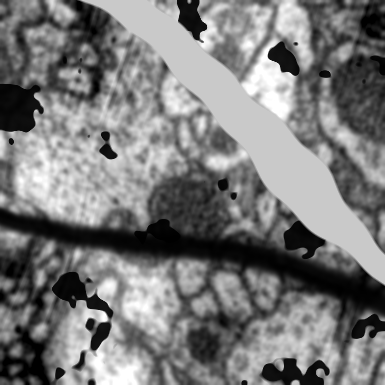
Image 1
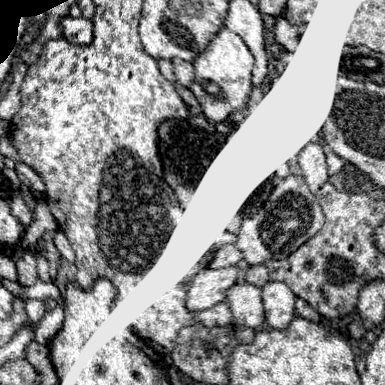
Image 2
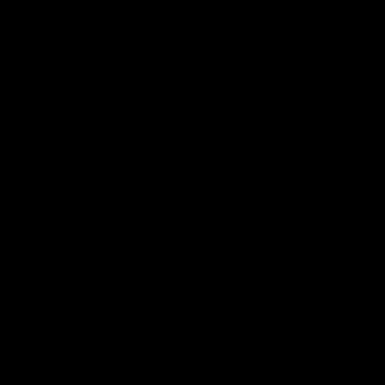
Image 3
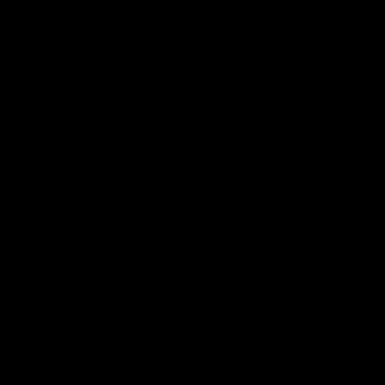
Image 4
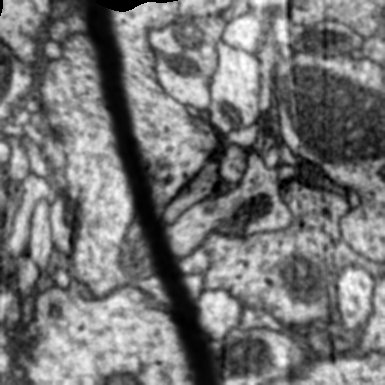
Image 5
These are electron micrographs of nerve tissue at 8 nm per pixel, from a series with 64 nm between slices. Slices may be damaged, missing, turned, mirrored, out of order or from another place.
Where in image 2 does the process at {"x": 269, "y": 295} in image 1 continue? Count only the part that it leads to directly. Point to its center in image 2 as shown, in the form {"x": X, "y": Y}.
{"x": 280, "y": 303}

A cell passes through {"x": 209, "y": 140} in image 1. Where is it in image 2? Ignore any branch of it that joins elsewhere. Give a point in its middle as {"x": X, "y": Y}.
{"x": 225, "y": 78}

